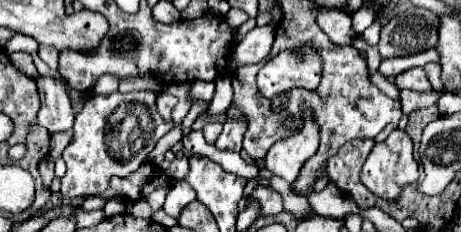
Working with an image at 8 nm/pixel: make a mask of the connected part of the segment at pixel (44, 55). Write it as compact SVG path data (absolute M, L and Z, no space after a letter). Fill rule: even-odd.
M39 47L39 57L49 67L59 67L59 51L55 47Z

